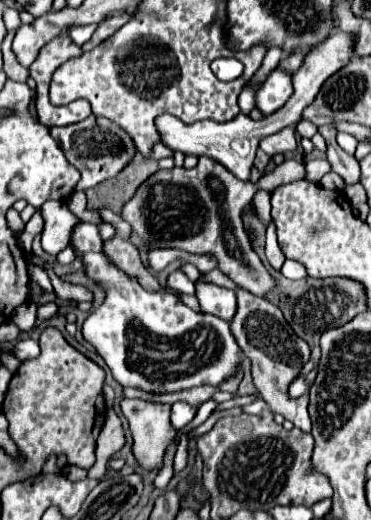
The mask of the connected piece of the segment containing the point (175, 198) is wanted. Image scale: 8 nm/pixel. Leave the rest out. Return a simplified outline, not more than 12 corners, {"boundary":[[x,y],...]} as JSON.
{"boundary":[[210,157],[158,169],[120,215],[148,247],[212,253],[238,287],[276,287],[242,227],[258,190]]}

